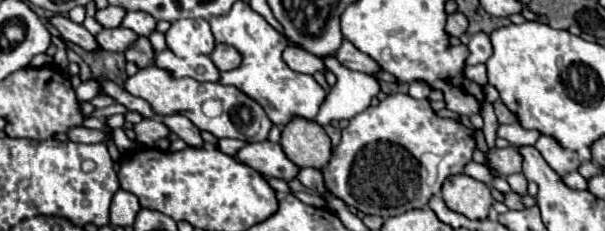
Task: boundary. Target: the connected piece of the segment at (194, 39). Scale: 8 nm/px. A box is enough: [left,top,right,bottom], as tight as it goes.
[166,18,216,54]

